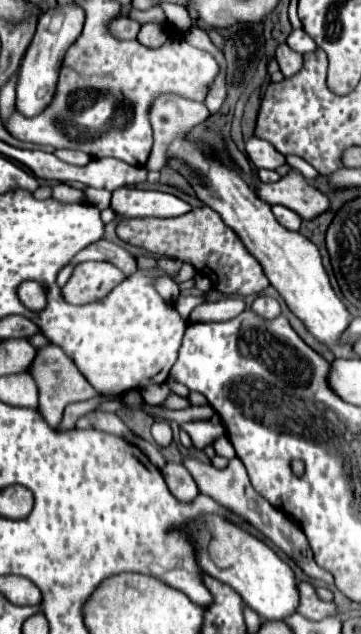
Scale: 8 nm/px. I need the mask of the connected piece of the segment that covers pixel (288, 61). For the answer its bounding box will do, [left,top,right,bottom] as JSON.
[275,43,303,77]

